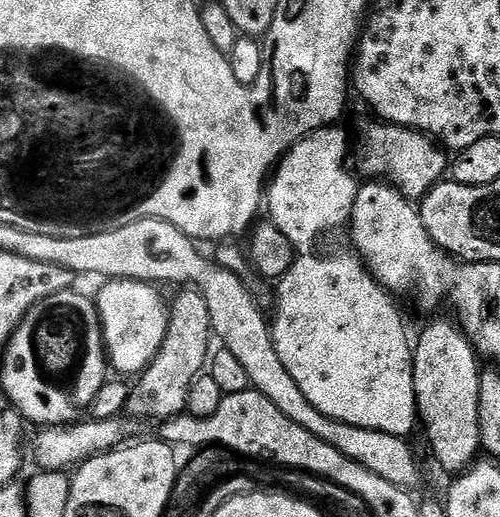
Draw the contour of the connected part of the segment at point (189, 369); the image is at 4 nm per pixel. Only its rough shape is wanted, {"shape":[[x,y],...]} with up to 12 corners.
{"shape":[[185,287],[163,345],[129,392],[128,414],[155,423],[186,410],[208,366],[206,299]]}

